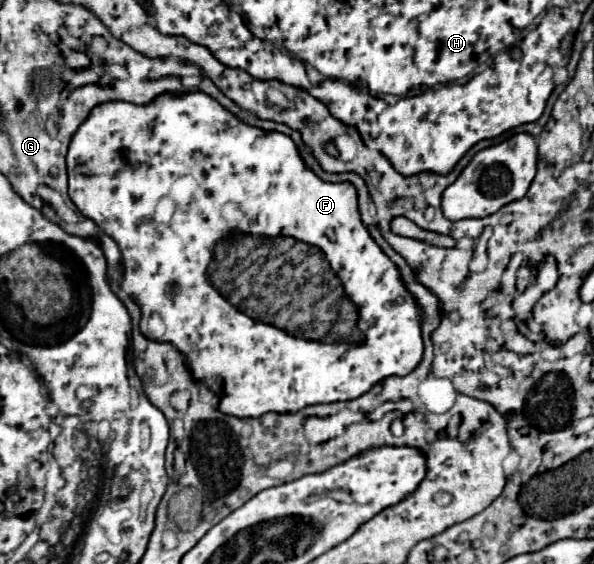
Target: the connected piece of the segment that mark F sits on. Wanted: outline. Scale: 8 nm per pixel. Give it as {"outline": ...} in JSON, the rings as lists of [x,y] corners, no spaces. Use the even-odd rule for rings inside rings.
{"outline":[[[202,91],[180,95],[162,93],[146,105],[128,101],[96,105],[70,139],[66,167],[68,195],[72,203],[120,247],[124,271],[122,289],[142,311],[142,335],[154,339],[148,331],[148,319],[152,313],[158,313],[166,325],[166,333],[160,341],[174,343],[184,355],[192,379],[220,397],[218,409],[222,413],[246,419],[262,417],[264,413],[296,413],[316,403],[350,401],[370,391],[372,385],[388,375],[408,375],[420,363],[424,351],[420,337],[420,309],[406,291],[396,265],[382,253],[362,225],[356,187],[352,183],[326,183],[316,177],[304,165],[288,135],[262,131],[244,123]],[[228,201],[236,201],[242,207],[246,215],[244,221],[226,223],[220,217],[220,207]],[[234,233],[294,237],[322,249],[330,267],[340,277],[348,299],[358,307],[362,341],[302,341],[232,307],[210,281],[202,277],[202,271],[208,269],[216,243],[222,243]]]}

